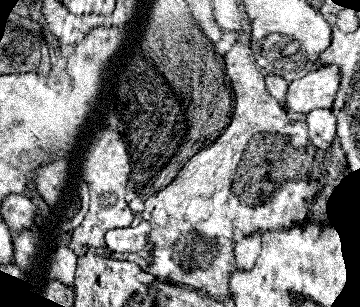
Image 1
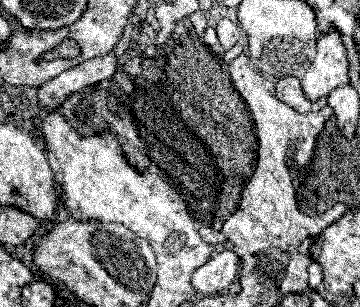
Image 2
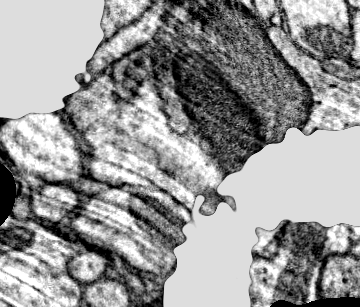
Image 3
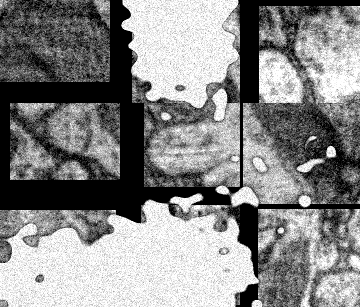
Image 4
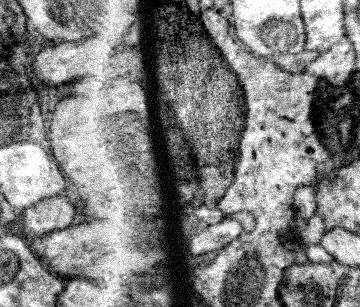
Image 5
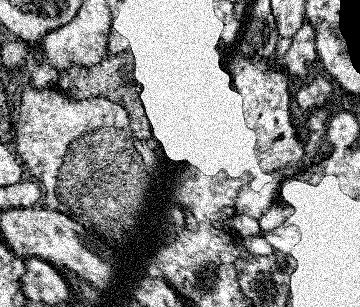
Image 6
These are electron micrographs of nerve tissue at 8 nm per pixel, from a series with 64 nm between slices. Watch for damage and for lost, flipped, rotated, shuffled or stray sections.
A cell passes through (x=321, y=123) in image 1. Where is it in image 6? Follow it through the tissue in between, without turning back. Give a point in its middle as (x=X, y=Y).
(x=303, y=53)

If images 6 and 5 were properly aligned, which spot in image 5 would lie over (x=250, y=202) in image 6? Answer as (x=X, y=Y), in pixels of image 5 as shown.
(x=303, y=198)

